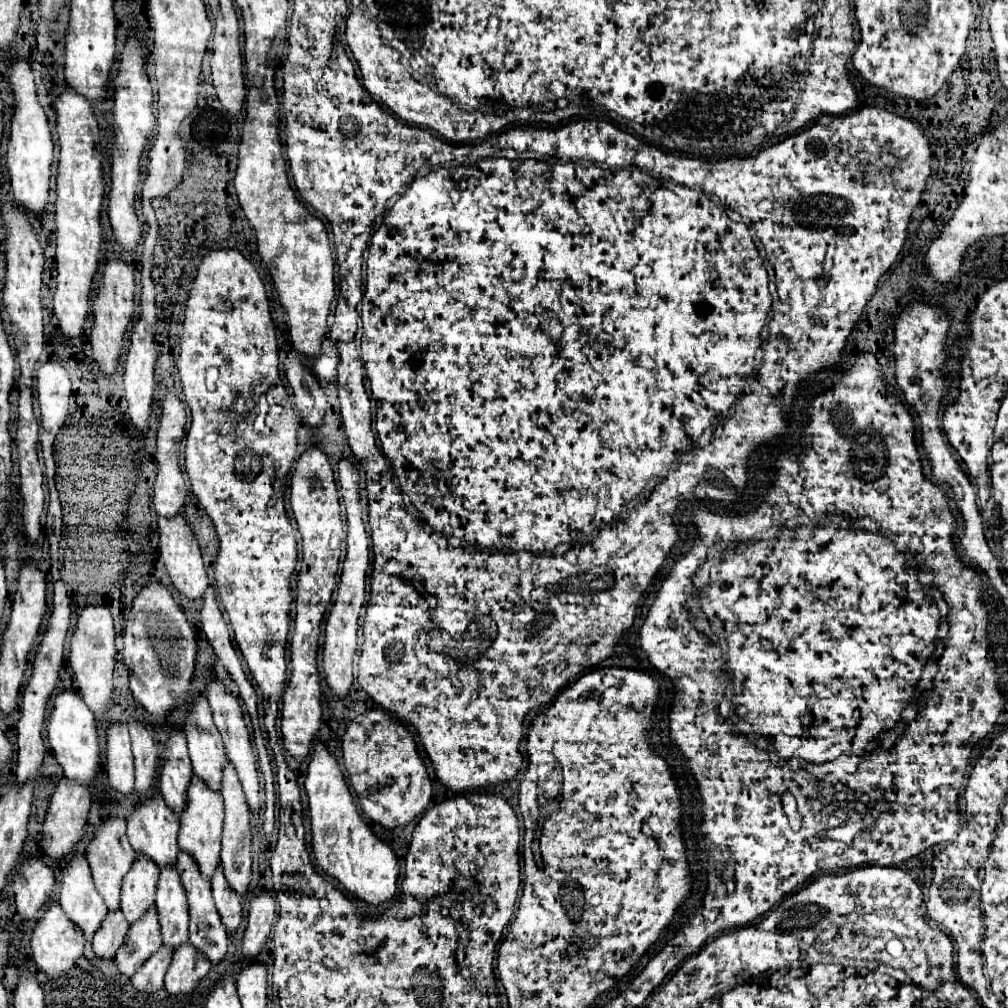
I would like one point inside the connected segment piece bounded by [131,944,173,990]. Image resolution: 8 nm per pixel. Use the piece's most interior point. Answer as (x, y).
(150, 975)

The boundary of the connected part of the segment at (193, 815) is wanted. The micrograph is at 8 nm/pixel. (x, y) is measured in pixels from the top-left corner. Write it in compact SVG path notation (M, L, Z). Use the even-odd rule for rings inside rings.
M191 776L191 786L187 788L187 810L183 810L181 828L179 828L179 848L195 856L203 876L211 880L217 862L219 862L219 846L221 846L221 830L223 830L223 798L215 794L215 790L207 790L203 782Z

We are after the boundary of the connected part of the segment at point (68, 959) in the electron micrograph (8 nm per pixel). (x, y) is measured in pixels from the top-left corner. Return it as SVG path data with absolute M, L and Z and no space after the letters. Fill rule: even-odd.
M53 900L45 910L45 914L37 920L31 936L31 952L39 970L49 976L61 976L79 960L79 956L83 954L83 946L85 946L85 938L83 934L79 934L79 926L75 926L75 922L71 922L71 918L63 914L59 900Z

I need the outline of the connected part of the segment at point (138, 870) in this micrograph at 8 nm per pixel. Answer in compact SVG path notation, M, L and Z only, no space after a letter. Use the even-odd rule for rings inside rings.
M135 852L135 862L131 870L123 878L123 890L121 890L121 912L129 922L135 922L141 918L151 904L155 904L155 892L157 892L157 880L159 880L159 866L151 862L145 854L141 856Z

